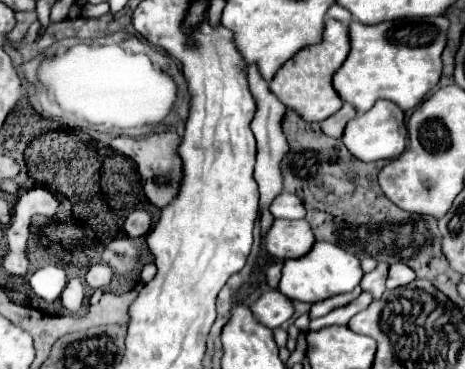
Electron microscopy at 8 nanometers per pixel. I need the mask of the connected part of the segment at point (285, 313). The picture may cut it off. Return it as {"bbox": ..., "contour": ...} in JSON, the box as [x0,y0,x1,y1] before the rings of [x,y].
{"bbox":[250,291,294,329],"contour":[[[268,291],[268,293],[260,295],[260,299],[256,299],[250,305],[250,311],[252,311],[254,319],[258,319],[258,323],[262,323],[268,329],[280,327],[294,313],[292,301],[288,297],[284,297],[280,291]]]}

